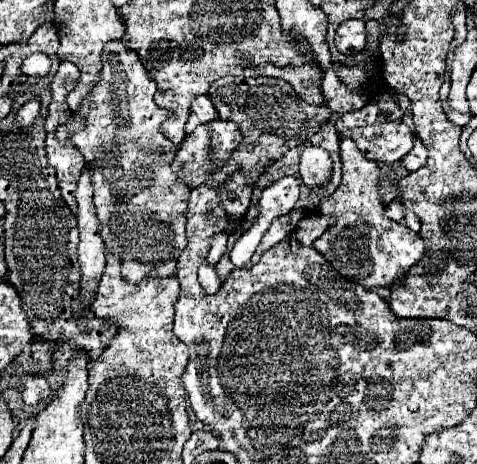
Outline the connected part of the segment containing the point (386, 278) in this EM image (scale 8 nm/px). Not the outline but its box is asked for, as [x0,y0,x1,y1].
[312,137,424,287]

